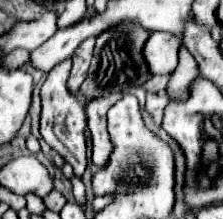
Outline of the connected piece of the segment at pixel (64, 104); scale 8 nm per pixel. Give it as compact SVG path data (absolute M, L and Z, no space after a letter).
M65 59L63 63L55 65L45 83L41 85L41 137L73 167L75 175L83 175L87 169L87 143L85 143L85 103L69 93L67 79L71 71L71 61Z

